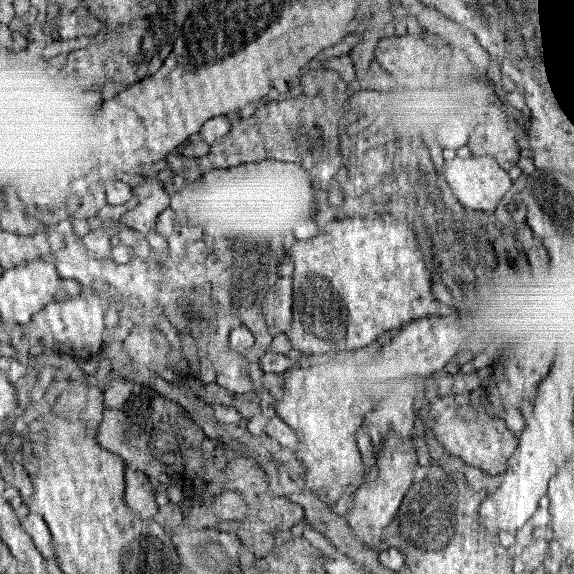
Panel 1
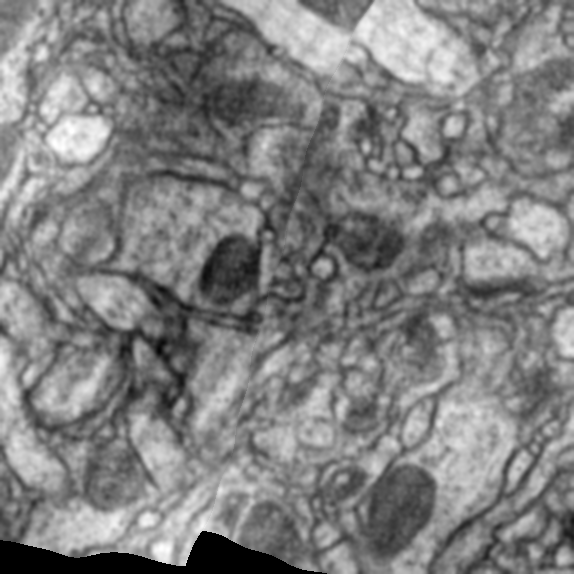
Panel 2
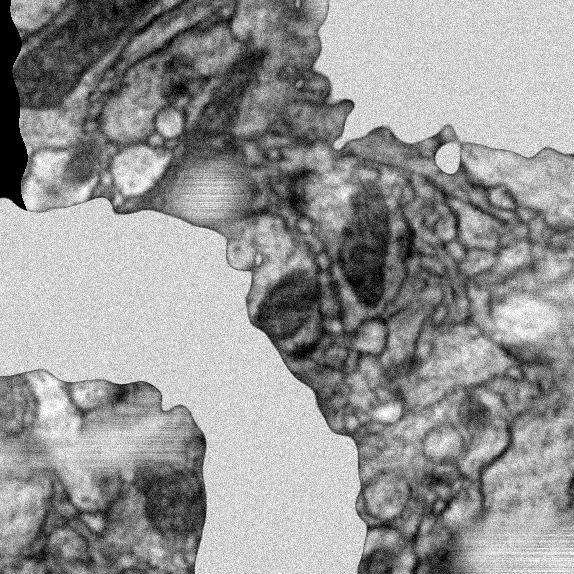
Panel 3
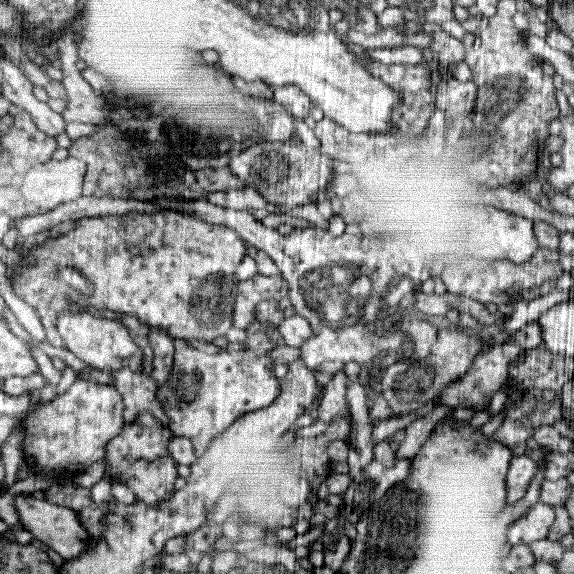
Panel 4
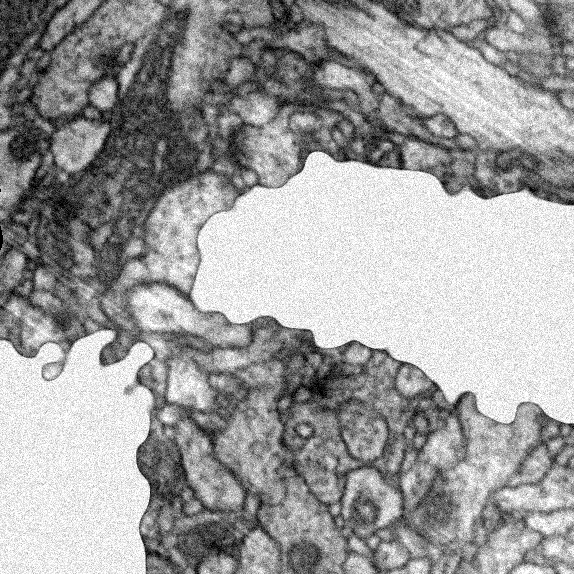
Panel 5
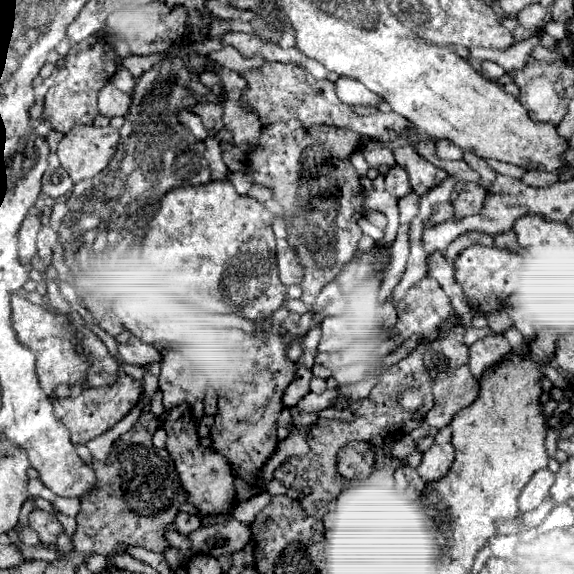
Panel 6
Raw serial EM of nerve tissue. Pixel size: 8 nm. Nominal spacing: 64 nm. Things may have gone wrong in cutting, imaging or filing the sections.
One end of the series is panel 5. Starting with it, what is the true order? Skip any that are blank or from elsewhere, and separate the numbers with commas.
5, 3, 6, 1, 2, 4

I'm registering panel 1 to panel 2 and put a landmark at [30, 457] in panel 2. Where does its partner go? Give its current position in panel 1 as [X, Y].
[511, 502]

